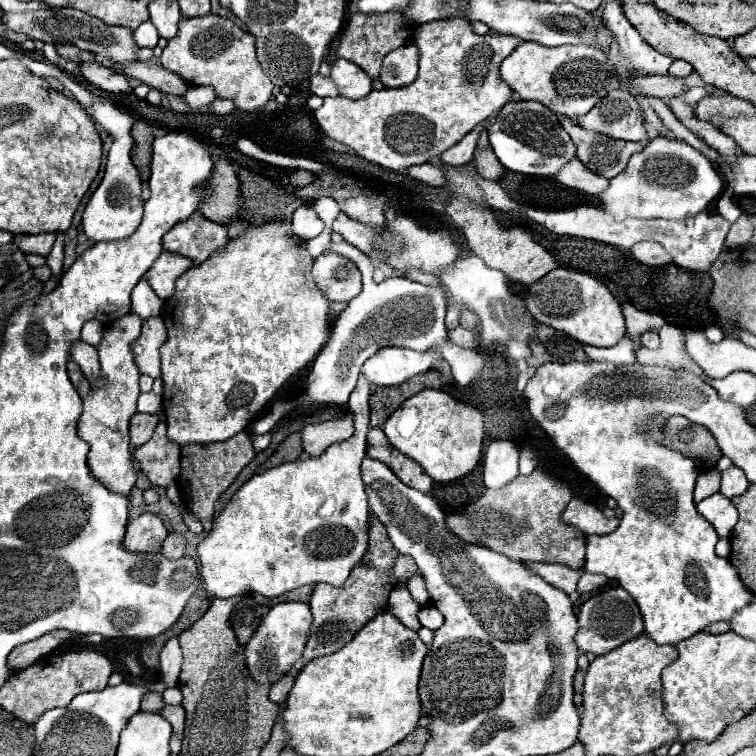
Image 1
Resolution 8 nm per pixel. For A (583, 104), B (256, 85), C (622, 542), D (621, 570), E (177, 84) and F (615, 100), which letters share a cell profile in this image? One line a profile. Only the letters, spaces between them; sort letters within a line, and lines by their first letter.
A
B
C D
E
F

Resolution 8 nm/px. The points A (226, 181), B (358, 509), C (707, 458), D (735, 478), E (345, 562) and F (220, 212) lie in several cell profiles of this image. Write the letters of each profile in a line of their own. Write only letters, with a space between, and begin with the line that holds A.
A F
B E
C
D

